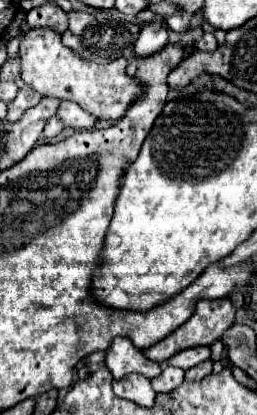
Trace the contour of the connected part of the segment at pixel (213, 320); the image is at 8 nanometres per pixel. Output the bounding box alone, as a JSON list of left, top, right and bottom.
[144,297,234,363]

